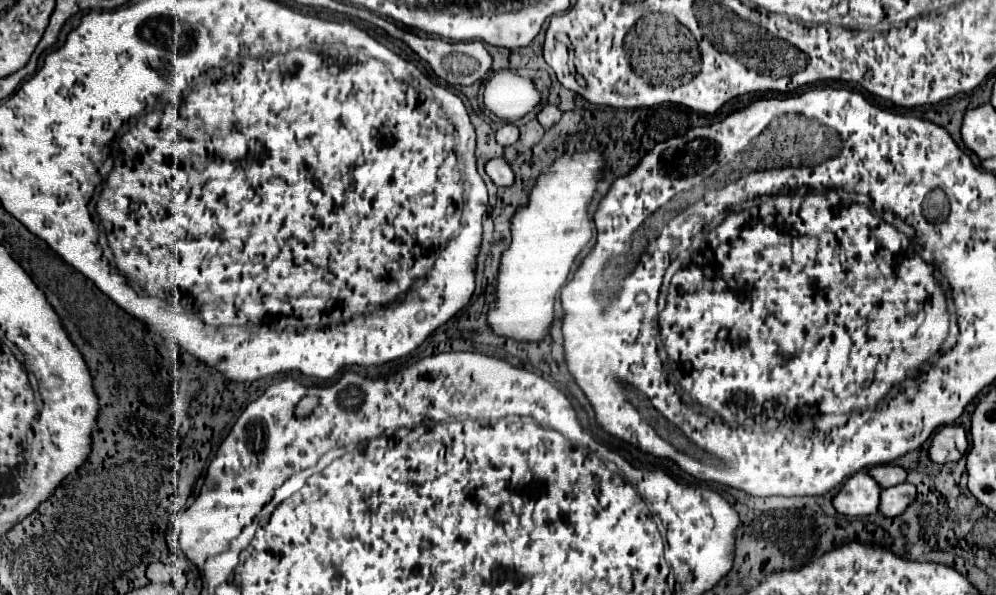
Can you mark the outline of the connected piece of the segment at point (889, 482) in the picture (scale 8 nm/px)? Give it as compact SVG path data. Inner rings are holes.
M874 466L868 470L868 474L882 486L890 488L896 484L902 484L906 480L906 470L900 466Z

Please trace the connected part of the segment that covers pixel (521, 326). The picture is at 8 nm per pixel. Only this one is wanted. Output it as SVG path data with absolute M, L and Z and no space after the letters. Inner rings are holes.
M590 150L558 156L548 172L542 172L536 178L528 202L518 206L510 218L512 244L500 258L496 300L490 304L486 314L492 334L536 344L550 332L554 322L554 300L560 286L566 284L574 260L592 238L594 226L588 216L588 202L596 194L596 186L602 180L604 170L604 156Z

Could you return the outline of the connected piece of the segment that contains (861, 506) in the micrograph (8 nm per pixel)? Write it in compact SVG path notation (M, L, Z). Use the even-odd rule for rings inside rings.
M854 474L840 488L840 492L832 498L832 506L838 514L844 516L866 516L878 512L880 502L880 486L866 474Z

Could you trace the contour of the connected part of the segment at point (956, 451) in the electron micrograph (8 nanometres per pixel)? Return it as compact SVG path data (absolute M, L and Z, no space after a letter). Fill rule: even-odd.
M948 424L936 432L928 446L928 456L932 462L954 462L966 454L968 440L960 424Z

